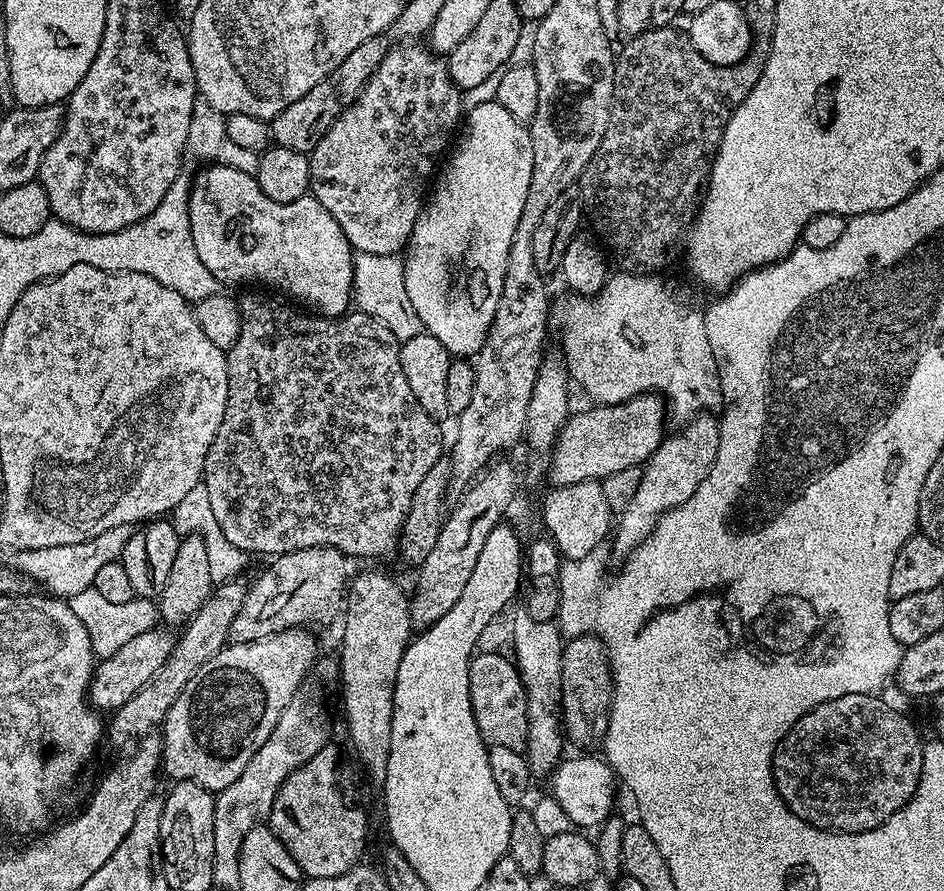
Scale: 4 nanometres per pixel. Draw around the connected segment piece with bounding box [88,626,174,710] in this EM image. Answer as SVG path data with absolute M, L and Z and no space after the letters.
M164 626L152 627L145 633L135 635L126 646L97 663L92 674L92 685L88 688L93 708L97 710L120 708L126 702L130 702L130 698L134 698L134 694L138 694L142 686L146 686L155 678L158 670L162 670L162 662L170 658L170 650L174 643L173 633L167 631L171 632Z

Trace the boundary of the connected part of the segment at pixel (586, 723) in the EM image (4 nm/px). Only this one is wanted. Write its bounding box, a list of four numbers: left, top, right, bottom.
[561,634,612,750]

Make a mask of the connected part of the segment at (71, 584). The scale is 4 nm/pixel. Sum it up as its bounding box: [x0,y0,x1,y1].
[14,525,133,598]

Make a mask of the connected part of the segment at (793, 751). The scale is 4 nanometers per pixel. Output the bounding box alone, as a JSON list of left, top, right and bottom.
[772,694,925,832]

